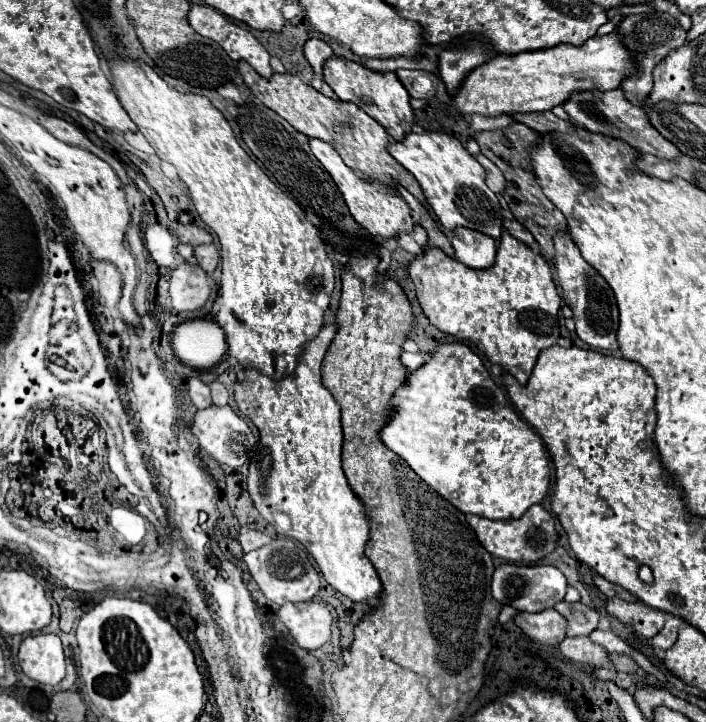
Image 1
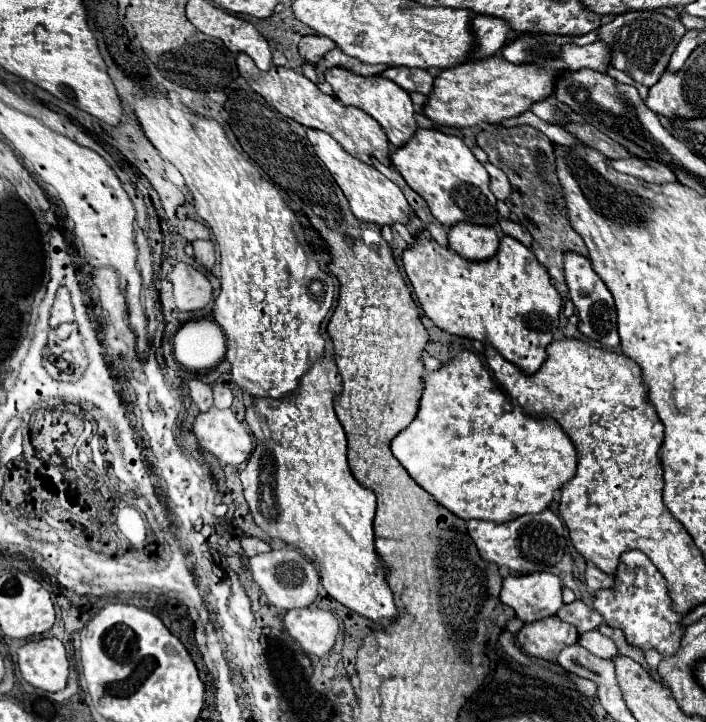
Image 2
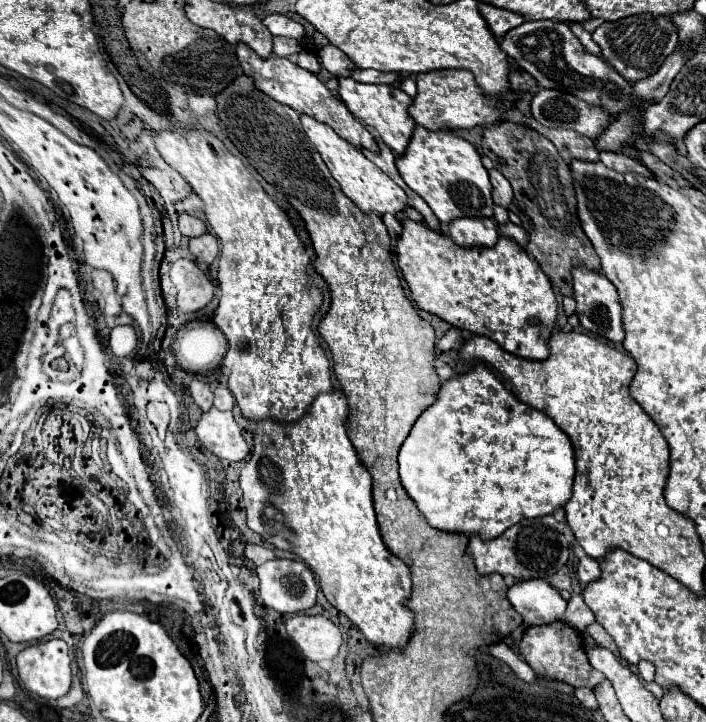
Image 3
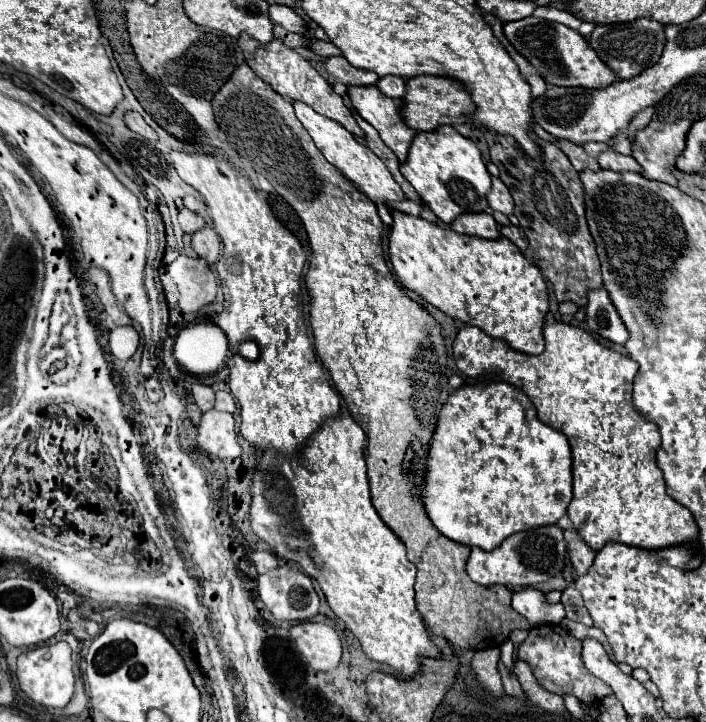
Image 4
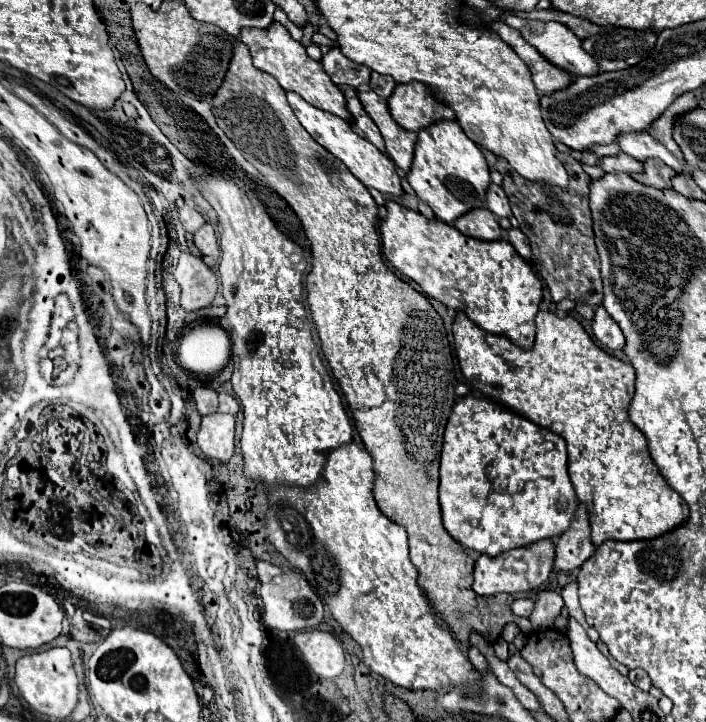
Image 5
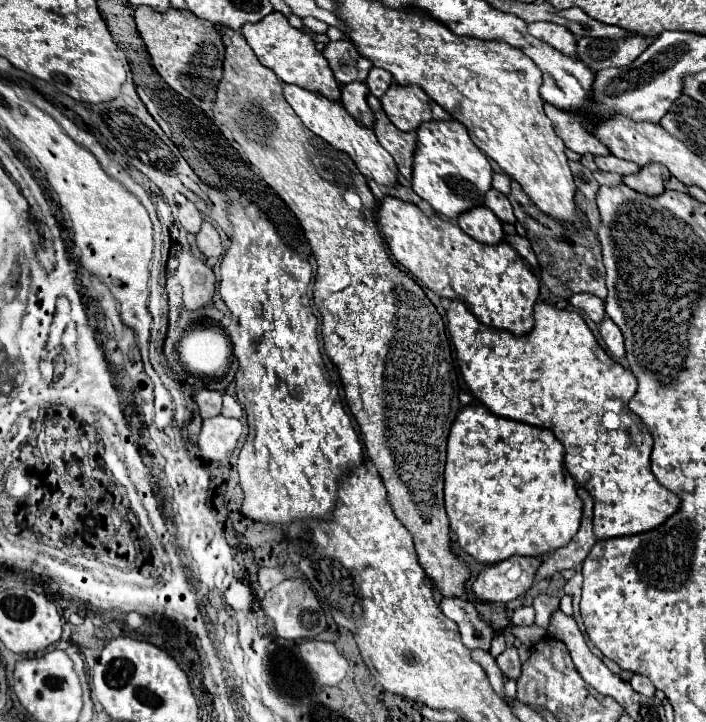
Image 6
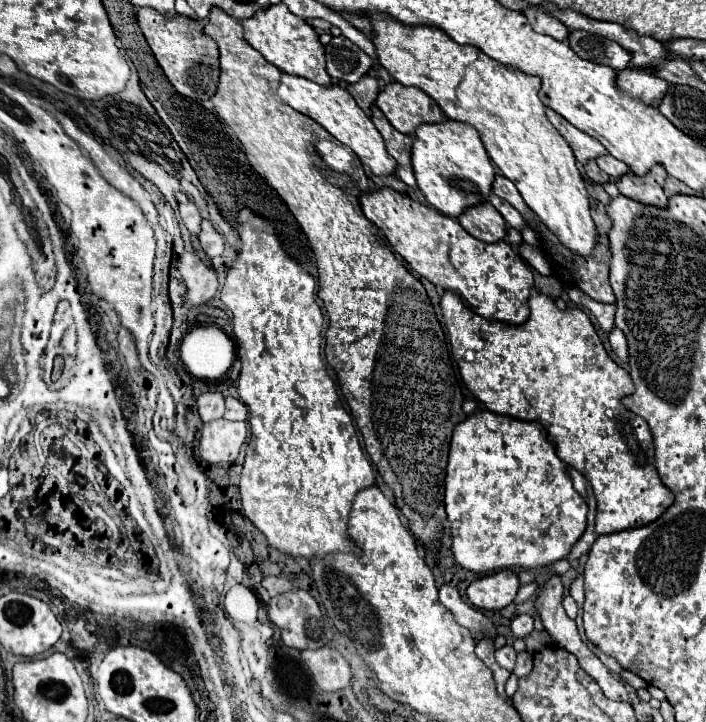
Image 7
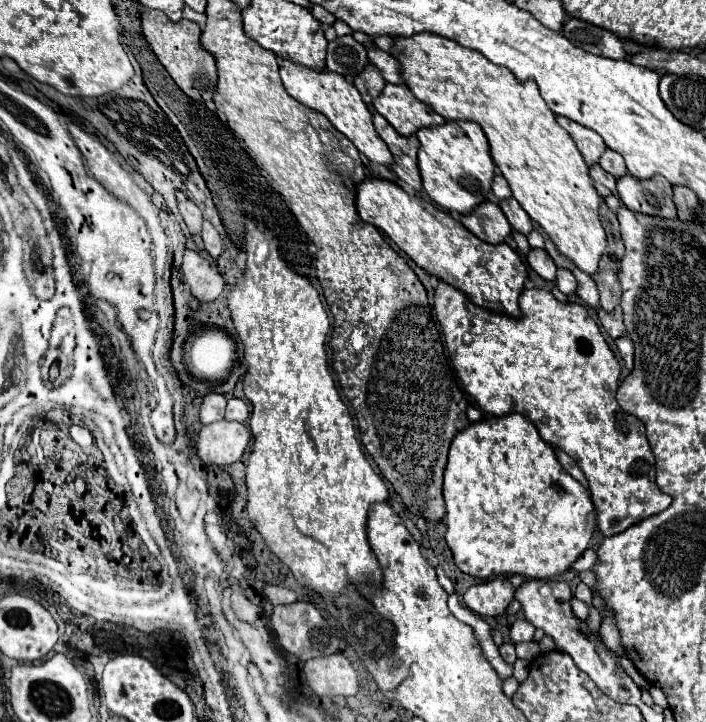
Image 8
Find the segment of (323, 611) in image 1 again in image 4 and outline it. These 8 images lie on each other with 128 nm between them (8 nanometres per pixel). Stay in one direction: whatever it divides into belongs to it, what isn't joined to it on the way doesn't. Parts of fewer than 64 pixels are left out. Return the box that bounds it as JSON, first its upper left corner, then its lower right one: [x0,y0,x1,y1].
[289,624,340,672]

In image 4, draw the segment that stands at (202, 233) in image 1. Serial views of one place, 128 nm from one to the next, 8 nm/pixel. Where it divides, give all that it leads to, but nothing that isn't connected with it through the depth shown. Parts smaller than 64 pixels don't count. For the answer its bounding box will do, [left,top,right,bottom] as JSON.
[178,208,206,234]

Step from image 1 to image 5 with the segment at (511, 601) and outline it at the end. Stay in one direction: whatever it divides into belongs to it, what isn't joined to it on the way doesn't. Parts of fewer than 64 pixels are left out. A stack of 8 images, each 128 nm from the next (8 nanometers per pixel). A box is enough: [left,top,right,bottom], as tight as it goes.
[512,598,534,618]

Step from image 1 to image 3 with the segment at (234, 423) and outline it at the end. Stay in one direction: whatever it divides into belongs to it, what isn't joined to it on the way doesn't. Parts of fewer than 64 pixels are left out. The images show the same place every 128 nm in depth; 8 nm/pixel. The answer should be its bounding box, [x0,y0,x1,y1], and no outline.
[198,408,250,462]

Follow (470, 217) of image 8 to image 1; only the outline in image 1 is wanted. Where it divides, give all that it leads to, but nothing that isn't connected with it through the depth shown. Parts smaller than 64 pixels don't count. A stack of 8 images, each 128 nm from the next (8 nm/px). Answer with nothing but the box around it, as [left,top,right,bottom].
[452,228,496,270]

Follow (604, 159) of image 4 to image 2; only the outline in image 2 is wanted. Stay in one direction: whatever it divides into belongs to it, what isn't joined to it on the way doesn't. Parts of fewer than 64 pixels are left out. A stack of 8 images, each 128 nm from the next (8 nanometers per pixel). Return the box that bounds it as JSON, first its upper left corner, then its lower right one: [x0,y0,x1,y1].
[610,158,676,184]

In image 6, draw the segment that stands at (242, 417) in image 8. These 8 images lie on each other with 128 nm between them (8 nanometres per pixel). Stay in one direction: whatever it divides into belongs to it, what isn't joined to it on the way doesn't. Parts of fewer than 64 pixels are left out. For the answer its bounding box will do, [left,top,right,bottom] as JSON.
[222,396,244,418]

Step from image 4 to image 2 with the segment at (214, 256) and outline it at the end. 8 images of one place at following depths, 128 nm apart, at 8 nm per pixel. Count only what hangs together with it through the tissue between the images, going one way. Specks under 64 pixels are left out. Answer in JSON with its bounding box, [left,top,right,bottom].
[192,240,214,270]

